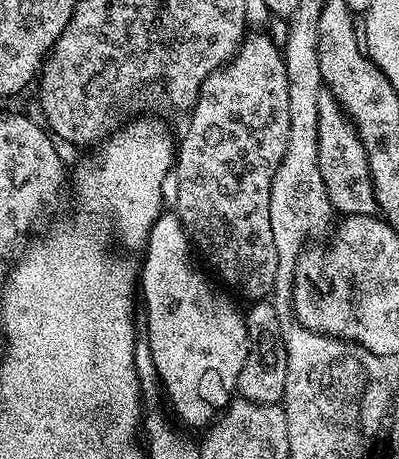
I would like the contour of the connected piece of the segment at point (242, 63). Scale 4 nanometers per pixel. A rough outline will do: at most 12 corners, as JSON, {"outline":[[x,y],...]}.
{"outline":[[277,40],[202,81],[174,160],[191,246],[241,300],[278,269],[290,131]]}

